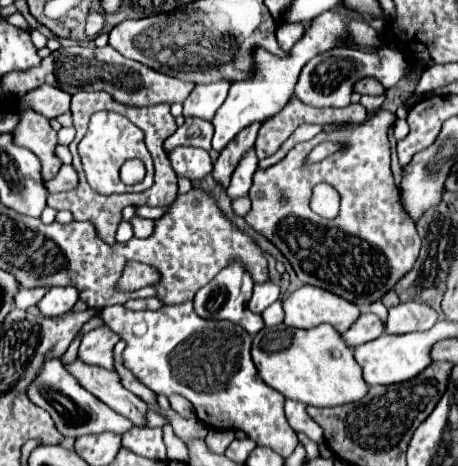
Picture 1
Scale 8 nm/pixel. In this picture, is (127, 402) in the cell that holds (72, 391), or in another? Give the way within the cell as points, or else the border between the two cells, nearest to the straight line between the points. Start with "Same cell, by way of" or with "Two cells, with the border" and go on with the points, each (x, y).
Two cells, with the border (66, 366), (66, 370), (77, 379), (83, 389), (90, 391), (97, 399), (111, 407), (113, 411), (129, 419), (134, 426)

